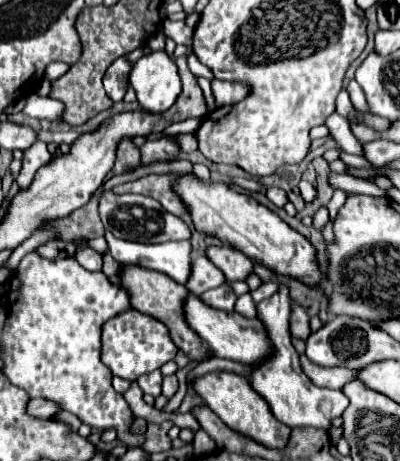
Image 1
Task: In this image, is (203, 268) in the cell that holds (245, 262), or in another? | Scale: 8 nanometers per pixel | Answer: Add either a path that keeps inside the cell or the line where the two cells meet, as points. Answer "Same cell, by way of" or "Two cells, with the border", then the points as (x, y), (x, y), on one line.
Two cells, with the border (205, 255), (216, 268), (219, 268), (224, 273), (227, 279)

